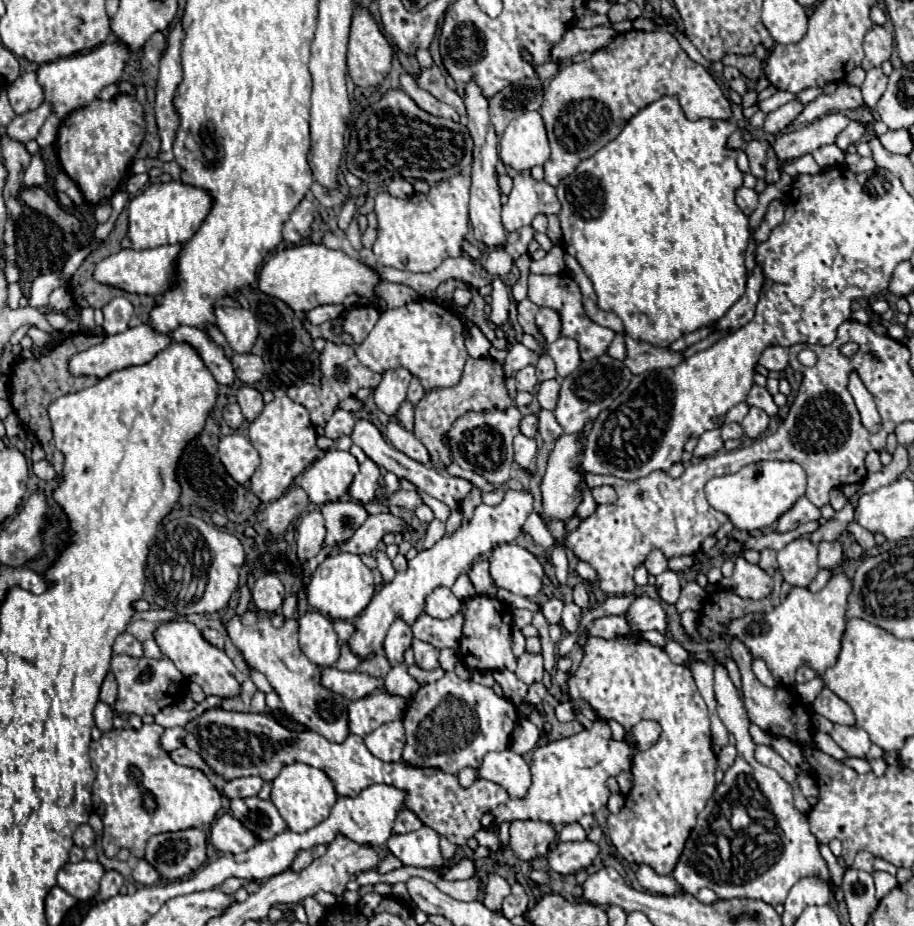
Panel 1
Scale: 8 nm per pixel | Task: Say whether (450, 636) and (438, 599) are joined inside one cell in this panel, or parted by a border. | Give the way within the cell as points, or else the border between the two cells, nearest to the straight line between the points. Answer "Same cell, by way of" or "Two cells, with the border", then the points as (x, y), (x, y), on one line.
Two cells, with the border (424, 612), (430, 615), (430, 617), (441, 620), (450, 619), (450, 617), (461, 612)

